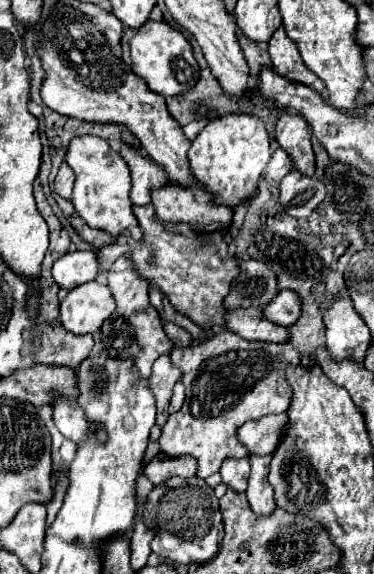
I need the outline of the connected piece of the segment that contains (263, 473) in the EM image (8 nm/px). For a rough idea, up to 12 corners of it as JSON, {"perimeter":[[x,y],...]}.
{"perimeter":[[250,456],[246,496],[256,514],[274,512],[270,456]]}

